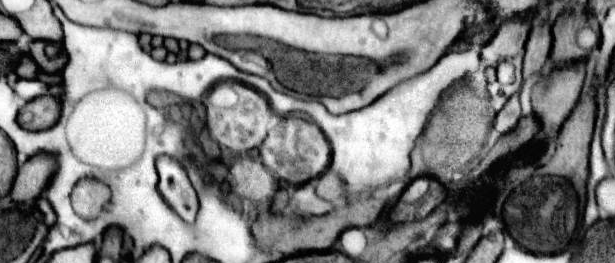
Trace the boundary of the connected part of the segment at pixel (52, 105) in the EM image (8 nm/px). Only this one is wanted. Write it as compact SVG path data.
M40 96L30 100L18 112L18 124L26 130L46 130L60 118L60 102L54 96Z

